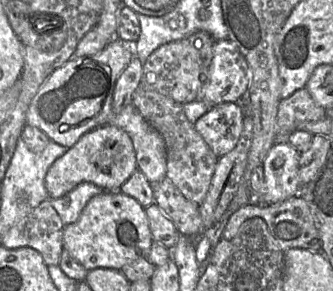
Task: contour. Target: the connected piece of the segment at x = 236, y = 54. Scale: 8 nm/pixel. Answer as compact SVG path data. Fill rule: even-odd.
M229 39L214 43L207 80L197 96L209 108L222 103L239 103L248 95L250 69L238 47Z

